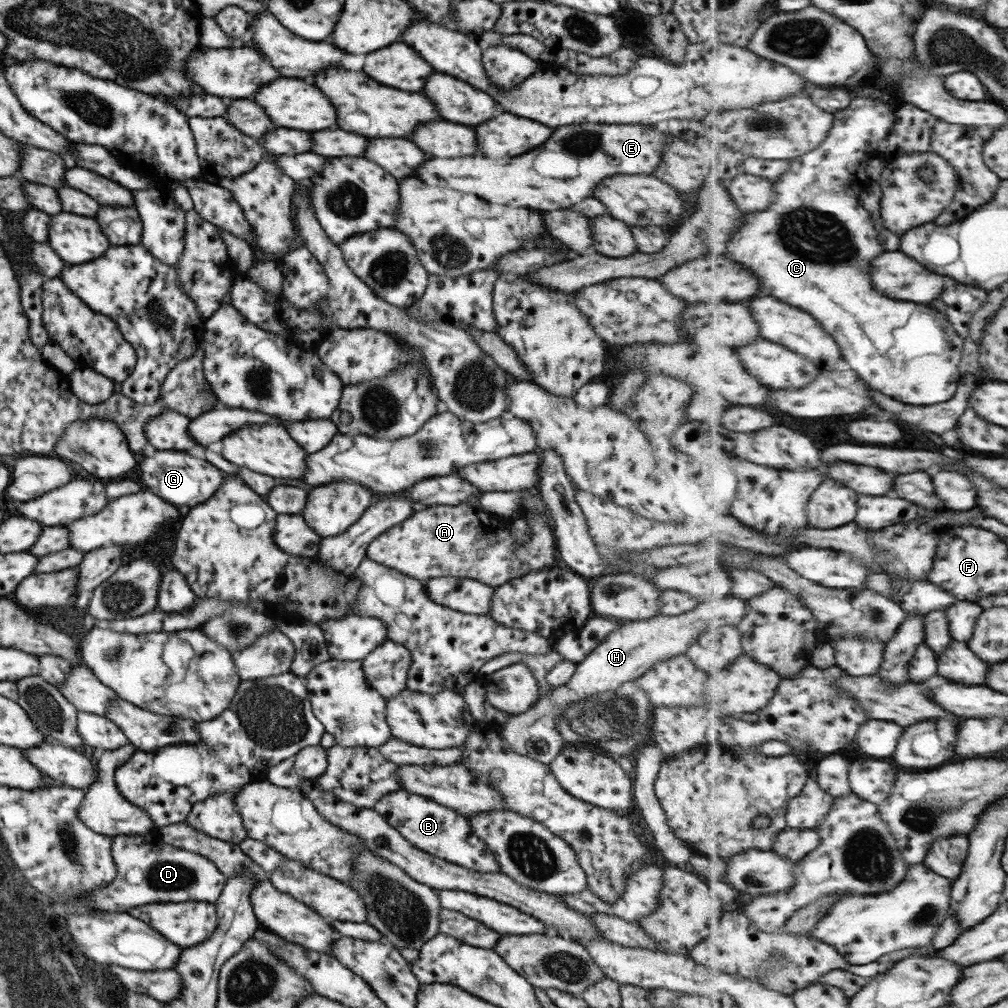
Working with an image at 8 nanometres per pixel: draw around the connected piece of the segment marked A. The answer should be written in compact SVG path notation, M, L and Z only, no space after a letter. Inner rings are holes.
M464 501L456 506L430 505L426 510L418 510L414 516L404 520L402 524L390 528L388 532L380 534L376 540L368 546L368 558L394 568L402 574L408 574L418 580L428 578L456 577L459 579L478 580L494 588L502 586L509 580L521 577L528 573L537 573L540 570L548 569L556 563L557 547L553 532L553 524L546 515L530 515L526 513L526 520L530 525L530 540L518 542L512 538L510 532L511 520L504 520L488 514L480 506L472 506Z

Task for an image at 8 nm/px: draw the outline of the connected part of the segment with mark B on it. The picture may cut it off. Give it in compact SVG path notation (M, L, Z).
M400 790L386 794L373 808L380 813L415 848L451 864L458 864L471 871L500 873L499 863L490 848L474 831L466 817L451 808L446 808L428 798Z

